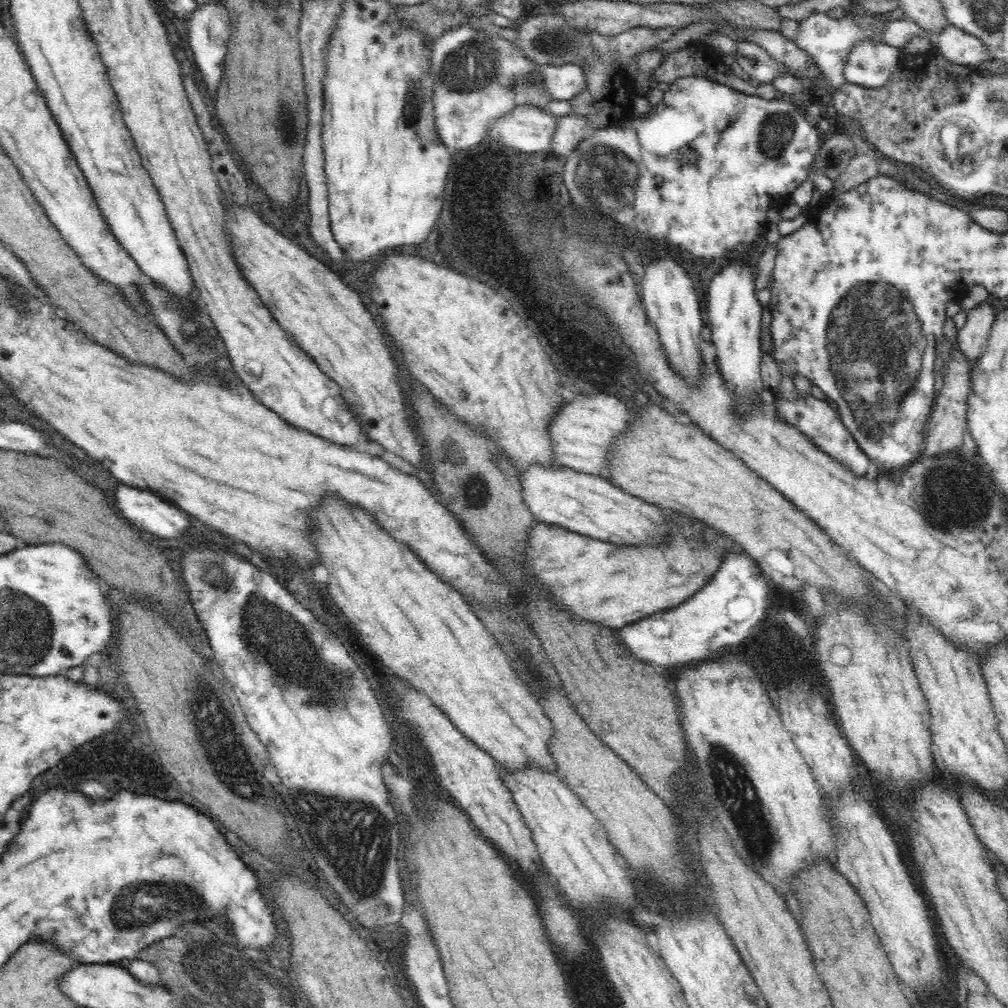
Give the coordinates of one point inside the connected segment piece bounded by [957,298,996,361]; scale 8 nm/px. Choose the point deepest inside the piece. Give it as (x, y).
(973, 335)

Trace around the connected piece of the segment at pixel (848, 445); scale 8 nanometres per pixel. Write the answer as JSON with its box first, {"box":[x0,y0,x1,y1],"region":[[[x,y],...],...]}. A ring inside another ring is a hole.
{"box":[772,377,870,475],"region":[[[790,377],[783,378],[783,393],[779,398],[776,396],[772,400],[777,403],[777,409],[786,419],[789,419],[789,422],[792,422],[804,434],[808,434],[824,451],[838,459],[842,459],[846,465],[854,468],[858,475],[866,475],[866,471],[870,466],[870,456],[862,450],[853,434],[846,428],[845,422],[842,422],[841,415],[833,404],[821,401],[813,396],[801,397],[795,390]],[[791,395],[794,395],[795,399],[790,398]]]}

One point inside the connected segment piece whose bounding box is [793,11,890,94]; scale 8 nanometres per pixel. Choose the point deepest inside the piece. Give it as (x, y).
(826, 41)

